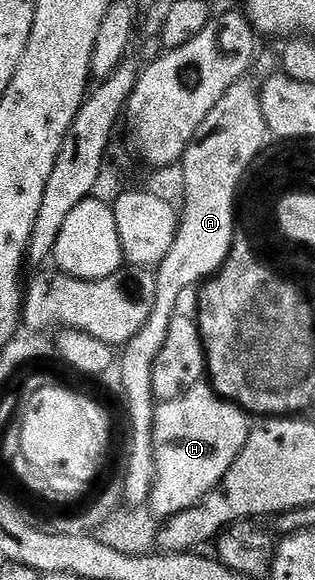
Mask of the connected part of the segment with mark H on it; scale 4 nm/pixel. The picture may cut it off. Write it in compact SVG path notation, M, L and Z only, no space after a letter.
M204 381L191 388L174 401L160 402L155 412L155 426L152 428L154 486L150 494L151 515L158 520L172 518L178 513L194 507L205 499L220 484L245 448L251 432L247 413L222 399L211 385Z

